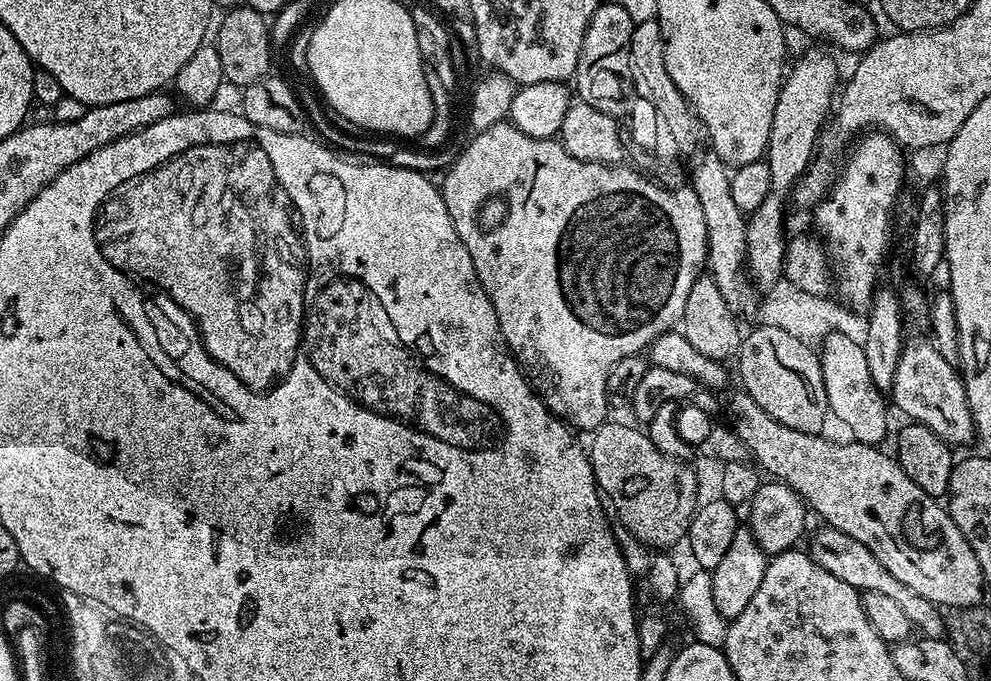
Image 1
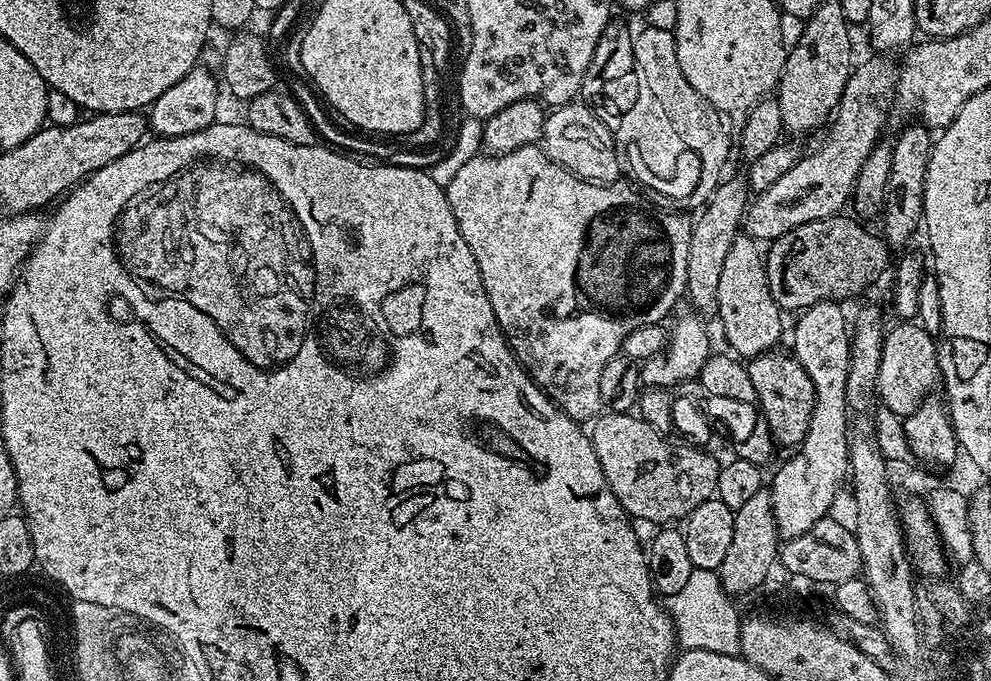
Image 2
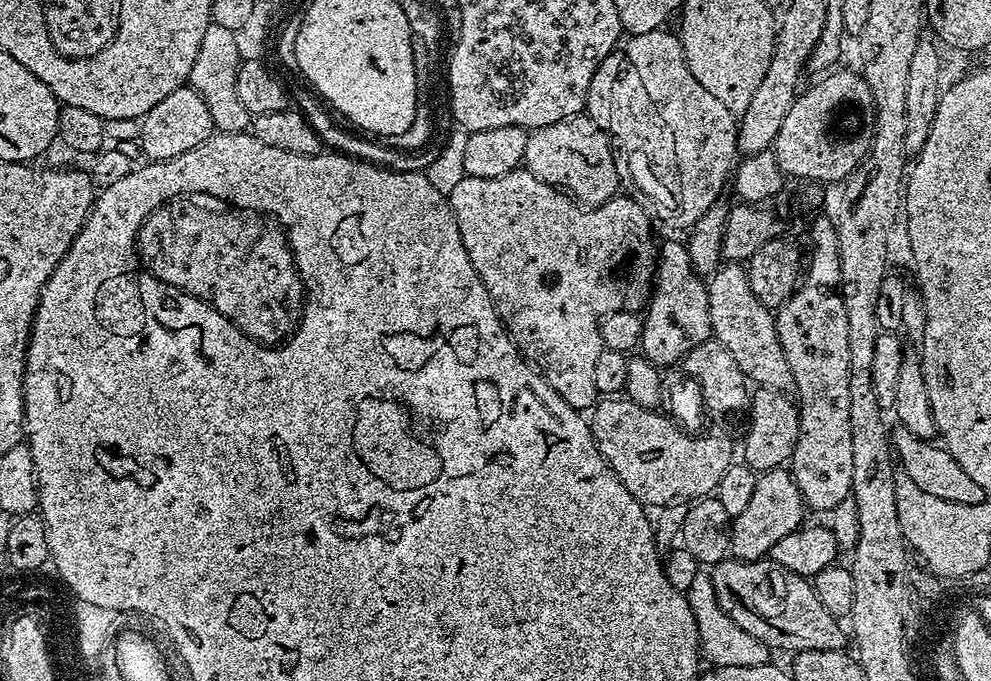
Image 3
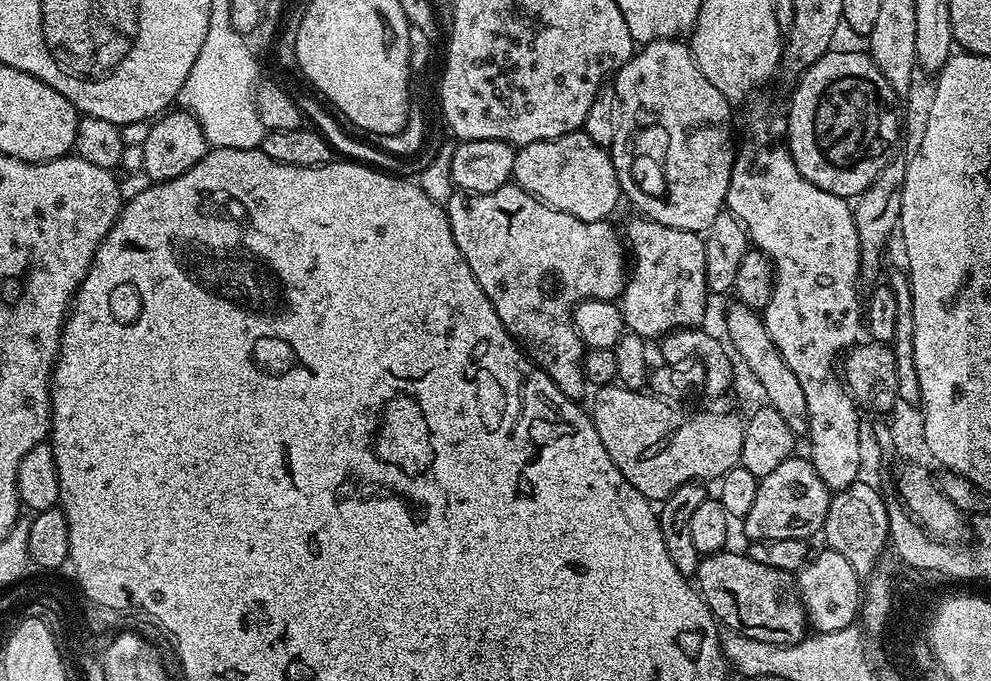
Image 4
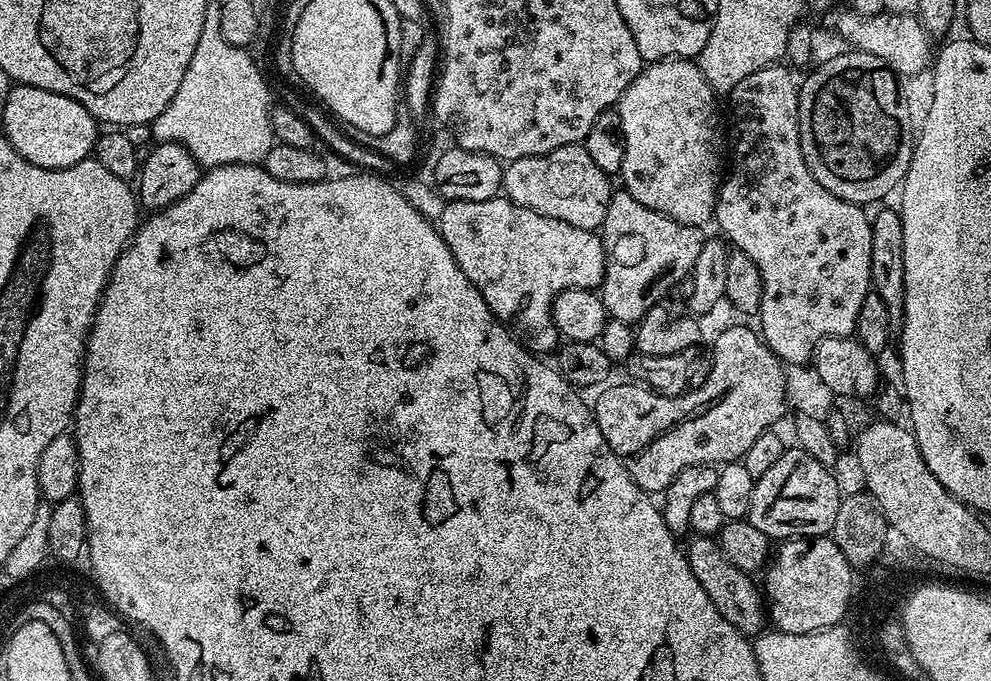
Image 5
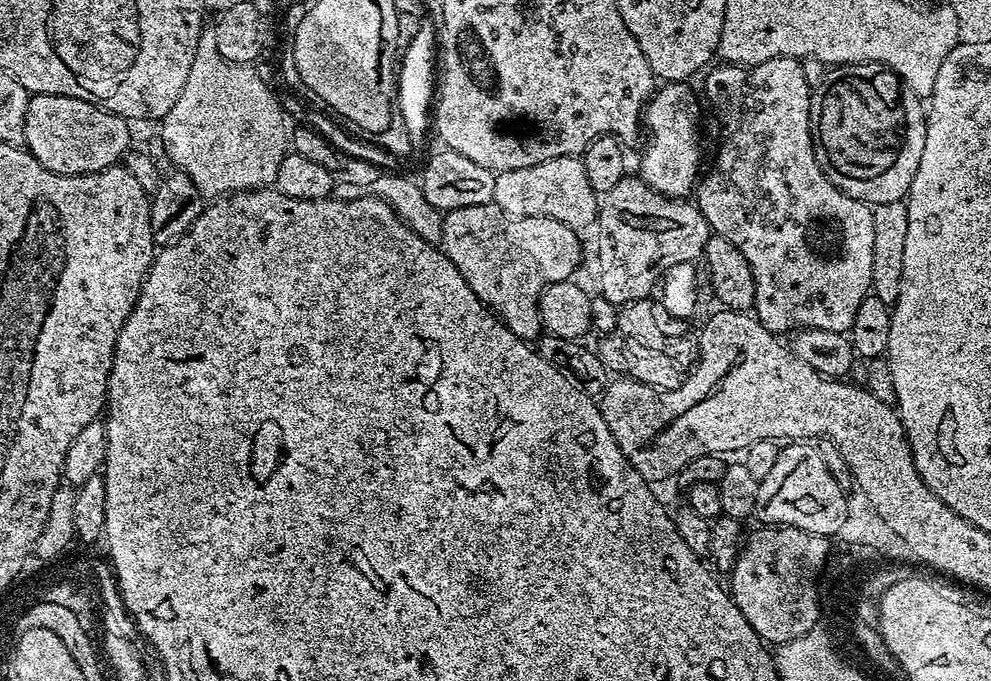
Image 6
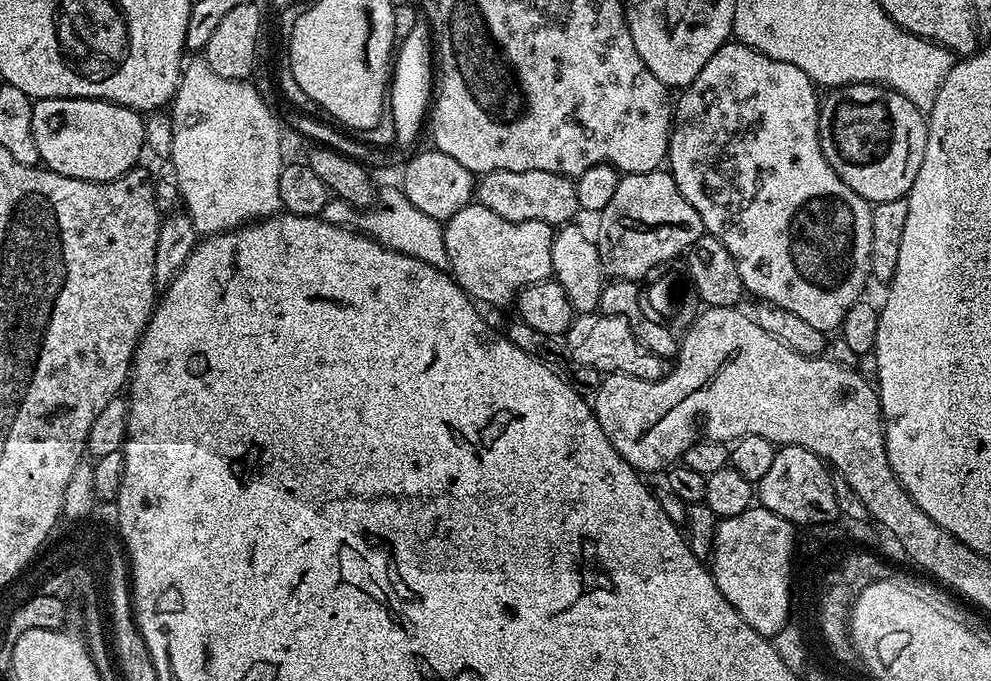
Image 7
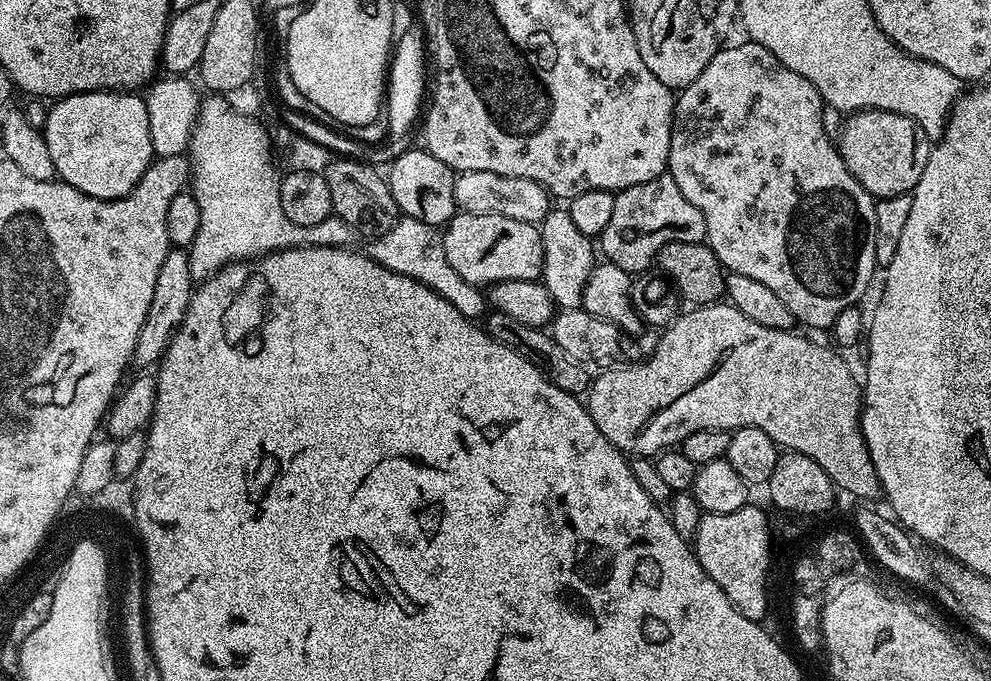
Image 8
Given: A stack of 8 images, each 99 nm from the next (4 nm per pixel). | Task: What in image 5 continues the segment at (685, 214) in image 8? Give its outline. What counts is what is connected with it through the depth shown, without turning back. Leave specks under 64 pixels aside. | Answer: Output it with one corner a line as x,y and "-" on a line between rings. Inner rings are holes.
625,190
613,191
602,225
604,280
598,289
609,317
635,325
679,280
687,281
702,251
705,233
636,202

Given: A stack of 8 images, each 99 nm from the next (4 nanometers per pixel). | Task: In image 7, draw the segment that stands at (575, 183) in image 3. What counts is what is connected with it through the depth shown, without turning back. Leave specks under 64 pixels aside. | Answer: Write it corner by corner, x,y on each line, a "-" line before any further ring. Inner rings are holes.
498,170
497,172
486,172
479,177
475,199
482,206
494,210
498,218
506,218
510,222
546,222
553,226
563,226
577,219
580,212
580,203
576,197
575,183
569,177
550,174
550,170

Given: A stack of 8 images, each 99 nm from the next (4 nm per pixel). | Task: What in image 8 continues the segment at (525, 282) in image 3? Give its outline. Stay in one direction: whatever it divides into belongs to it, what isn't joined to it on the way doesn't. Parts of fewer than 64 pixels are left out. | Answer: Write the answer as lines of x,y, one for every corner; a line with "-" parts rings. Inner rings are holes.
457,211
442,232
450,266
477,286
491,286
503,280
540,280
542,238
535,224
518,222
497,212
470,214

